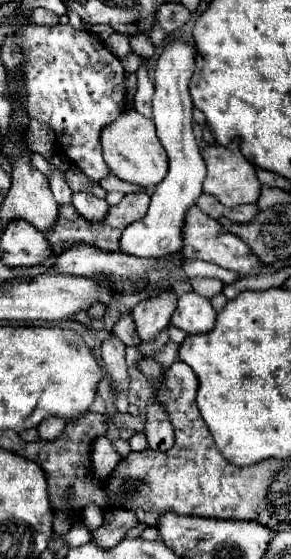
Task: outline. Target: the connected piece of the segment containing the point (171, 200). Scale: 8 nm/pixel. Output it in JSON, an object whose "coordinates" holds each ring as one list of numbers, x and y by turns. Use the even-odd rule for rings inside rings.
{"coordinates":[[173,40,165,46,157,68,155,68,155,94,153,94,153,122,157,126,157,136,169,156,169,172,155,186,151,194,151,204,145,218,133,222,123,230,121,250,131,256,163,258,181,250,181,230,185,220,185,210,197,202,201,196,201,186,205,180,205,162,201,158,199,146,193,136,193,102,189,94,189,80,195,70,195,50,183,40]]}

